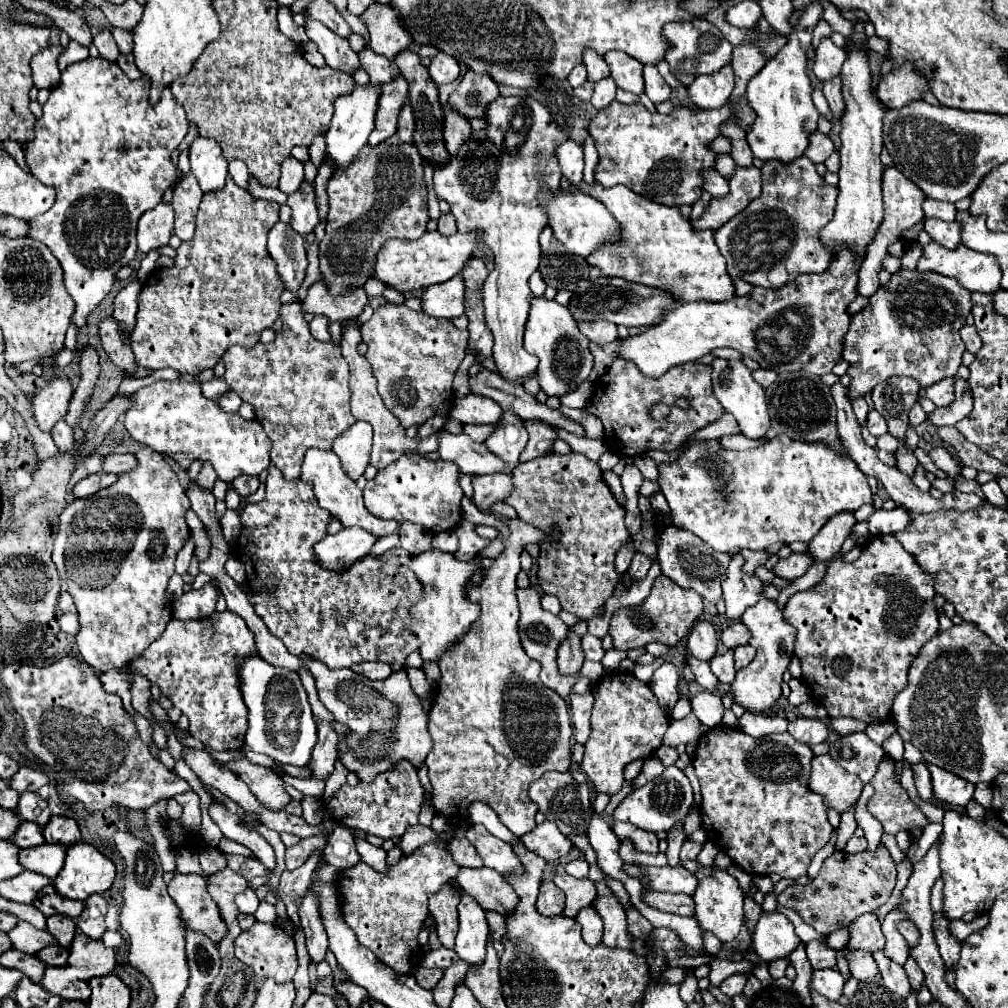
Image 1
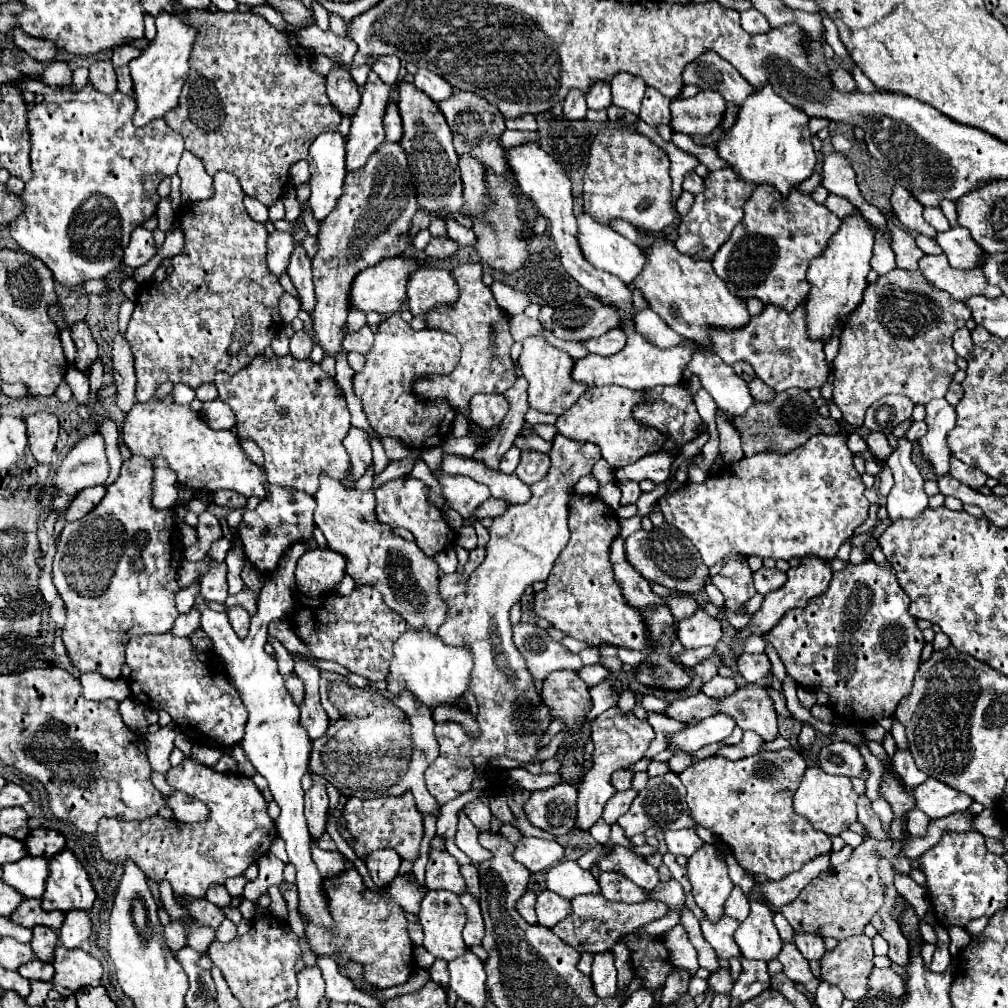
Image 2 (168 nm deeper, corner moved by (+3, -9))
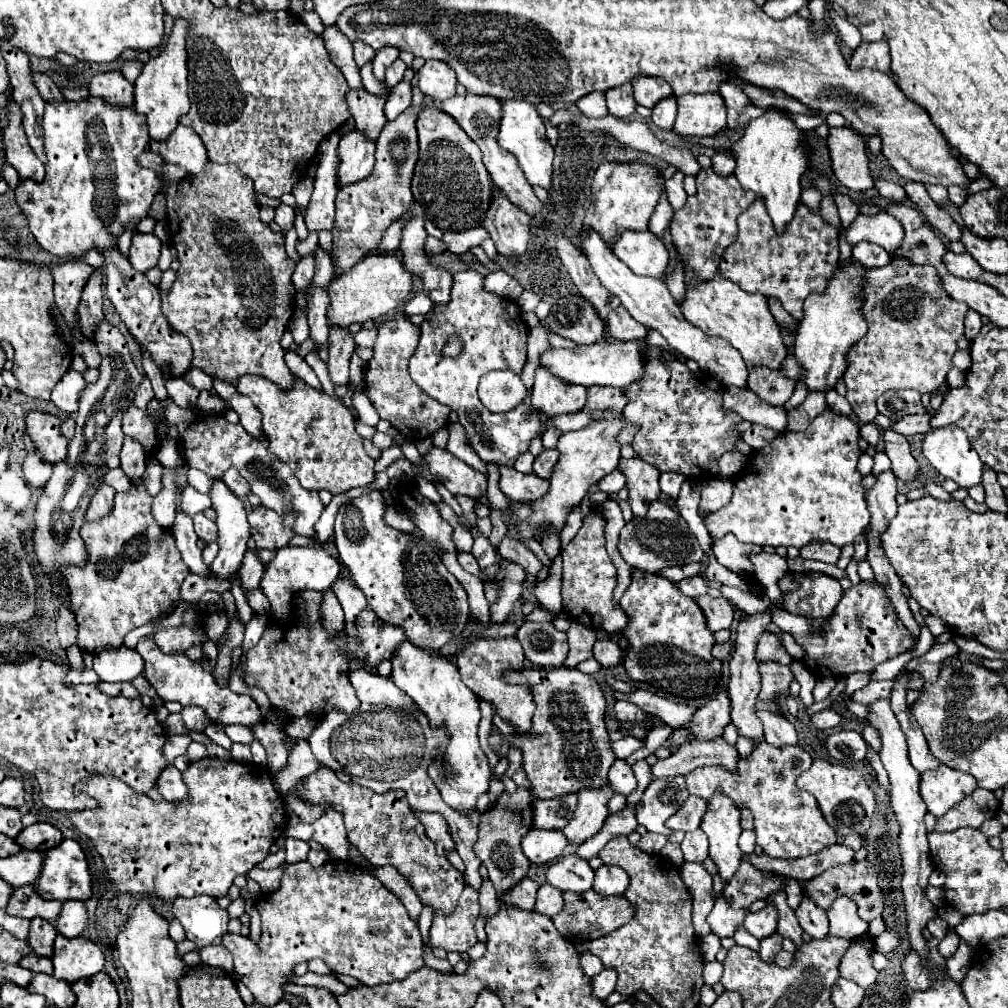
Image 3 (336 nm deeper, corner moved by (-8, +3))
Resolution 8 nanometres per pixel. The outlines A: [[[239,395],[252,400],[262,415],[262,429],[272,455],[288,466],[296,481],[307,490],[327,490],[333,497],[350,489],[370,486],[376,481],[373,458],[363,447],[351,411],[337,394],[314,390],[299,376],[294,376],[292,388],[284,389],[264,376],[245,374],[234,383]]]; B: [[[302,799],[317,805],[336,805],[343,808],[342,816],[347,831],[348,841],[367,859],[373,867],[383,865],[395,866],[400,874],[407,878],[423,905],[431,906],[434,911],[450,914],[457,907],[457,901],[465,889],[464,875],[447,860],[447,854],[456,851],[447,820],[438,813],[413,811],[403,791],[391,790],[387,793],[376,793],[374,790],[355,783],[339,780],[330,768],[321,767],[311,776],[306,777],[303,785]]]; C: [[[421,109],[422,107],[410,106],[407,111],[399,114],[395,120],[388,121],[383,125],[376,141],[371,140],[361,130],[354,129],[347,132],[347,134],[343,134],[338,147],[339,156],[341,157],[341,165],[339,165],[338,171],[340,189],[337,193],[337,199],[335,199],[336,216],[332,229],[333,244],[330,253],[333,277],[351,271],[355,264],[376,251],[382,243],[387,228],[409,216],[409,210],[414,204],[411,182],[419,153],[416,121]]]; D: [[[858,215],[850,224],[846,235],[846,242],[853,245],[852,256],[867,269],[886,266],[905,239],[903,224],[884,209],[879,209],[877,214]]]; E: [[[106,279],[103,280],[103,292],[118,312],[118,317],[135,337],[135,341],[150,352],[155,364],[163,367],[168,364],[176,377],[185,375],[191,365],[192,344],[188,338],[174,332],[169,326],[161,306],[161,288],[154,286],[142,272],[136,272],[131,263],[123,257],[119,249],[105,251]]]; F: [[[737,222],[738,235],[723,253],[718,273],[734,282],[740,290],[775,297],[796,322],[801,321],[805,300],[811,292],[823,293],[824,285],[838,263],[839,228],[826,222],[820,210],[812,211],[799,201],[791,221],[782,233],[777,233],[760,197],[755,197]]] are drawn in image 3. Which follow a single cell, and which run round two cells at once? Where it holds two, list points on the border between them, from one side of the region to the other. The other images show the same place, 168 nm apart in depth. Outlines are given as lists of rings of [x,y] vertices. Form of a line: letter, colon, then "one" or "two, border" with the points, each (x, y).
A: one
B: two, border (414, 811), (426, 836), (434, 844), (435, 851), (446, 857)
C: two, border (376, 141), (375, 160), (370, 172), (365, 177), (340, 187)
D: two, border (853, 245), (863, 240), (871, 241), (880, 245), (892, 256)
E: one
F: one

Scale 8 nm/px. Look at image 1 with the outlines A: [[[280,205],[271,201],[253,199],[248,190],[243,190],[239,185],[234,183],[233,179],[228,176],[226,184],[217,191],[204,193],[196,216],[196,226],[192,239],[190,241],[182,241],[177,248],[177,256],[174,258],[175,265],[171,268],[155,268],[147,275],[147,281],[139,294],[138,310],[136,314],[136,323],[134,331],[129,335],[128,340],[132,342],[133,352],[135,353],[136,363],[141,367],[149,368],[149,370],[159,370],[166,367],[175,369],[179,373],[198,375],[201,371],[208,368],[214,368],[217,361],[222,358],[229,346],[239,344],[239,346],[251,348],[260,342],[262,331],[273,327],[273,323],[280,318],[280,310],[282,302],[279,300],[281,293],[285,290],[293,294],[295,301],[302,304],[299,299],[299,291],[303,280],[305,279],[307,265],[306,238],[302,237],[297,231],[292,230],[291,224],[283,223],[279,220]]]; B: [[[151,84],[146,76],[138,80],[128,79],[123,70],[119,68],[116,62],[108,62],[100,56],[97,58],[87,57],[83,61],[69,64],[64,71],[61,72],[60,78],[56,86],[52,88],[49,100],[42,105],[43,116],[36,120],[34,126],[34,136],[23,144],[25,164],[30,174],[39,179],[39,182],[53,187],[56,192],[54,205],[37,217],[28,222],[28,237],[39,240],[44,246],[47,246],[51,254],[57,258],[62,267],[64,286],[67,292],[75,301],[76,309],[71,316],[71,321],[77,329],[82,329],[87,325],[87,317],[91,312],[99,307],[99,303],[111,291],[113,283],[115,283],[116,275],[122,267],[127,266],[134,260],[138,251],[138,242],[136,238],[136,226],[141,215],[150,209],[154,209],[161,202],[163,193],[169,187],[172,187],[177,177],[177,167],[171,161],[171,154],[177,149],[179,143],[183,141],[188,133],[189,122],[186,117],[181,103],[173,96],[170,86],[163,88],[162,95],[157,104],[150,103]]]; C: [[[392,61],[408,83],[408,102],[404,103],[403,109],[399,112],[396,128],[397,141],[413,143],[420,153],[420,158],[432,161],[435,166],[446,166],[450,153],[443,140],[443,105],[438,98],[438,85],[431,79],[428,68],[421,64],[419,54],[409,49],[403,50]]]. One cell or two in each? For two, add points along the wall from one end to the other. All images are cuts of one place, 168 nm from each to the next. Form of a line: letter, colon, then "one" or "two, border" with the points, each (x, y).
A: two, border (279, 221), (268, 231), (266, 247), (274, 260), (276, 273), (285, 289)
B: one
C: two, border (409, 101), (415, 123), (412, 136), (413, 142)

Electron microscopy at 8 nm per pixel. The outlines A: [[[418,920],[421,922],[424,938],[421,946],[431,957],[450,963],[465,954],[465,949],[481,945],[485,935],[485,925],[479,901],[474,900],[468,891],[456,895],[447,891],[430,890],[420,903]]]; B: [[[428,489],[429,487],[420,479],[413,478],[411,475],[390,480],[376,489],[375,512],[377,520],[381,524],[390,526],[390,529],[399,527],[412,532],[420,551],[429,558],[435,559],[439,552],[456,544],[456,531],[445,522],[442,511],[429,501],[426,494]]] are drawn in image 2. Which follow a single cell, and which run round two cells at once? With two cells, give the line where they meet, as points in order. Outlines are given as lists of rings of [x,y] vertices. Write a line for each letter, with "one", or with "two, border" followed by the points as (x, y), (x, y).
A: two, border (459, 895), (458, 899), (466, 913), (466, 921), (462, 928), (462, 938), (468, 947)
B: one

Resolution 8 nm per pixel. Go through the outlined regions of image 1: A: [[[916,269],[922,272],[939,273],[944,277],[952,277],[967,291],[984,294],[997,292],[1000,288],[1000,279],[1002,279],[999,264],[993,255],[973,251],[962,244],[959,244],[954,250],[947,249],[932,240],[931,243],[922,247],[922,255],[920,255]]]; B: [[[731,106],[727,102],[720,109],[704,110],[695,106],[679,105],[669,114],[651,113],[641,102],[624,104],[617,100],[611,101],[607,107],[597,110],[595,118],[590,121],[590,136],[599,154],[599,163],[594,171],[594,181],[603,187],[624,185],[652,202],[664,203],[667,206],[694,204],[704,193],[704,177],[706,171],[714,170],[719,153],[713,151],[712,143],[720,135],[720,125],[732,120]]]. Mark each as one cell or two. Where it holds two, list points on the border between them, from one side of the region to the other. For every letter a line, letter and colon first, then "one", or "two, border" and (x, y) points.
A: one
B: one

